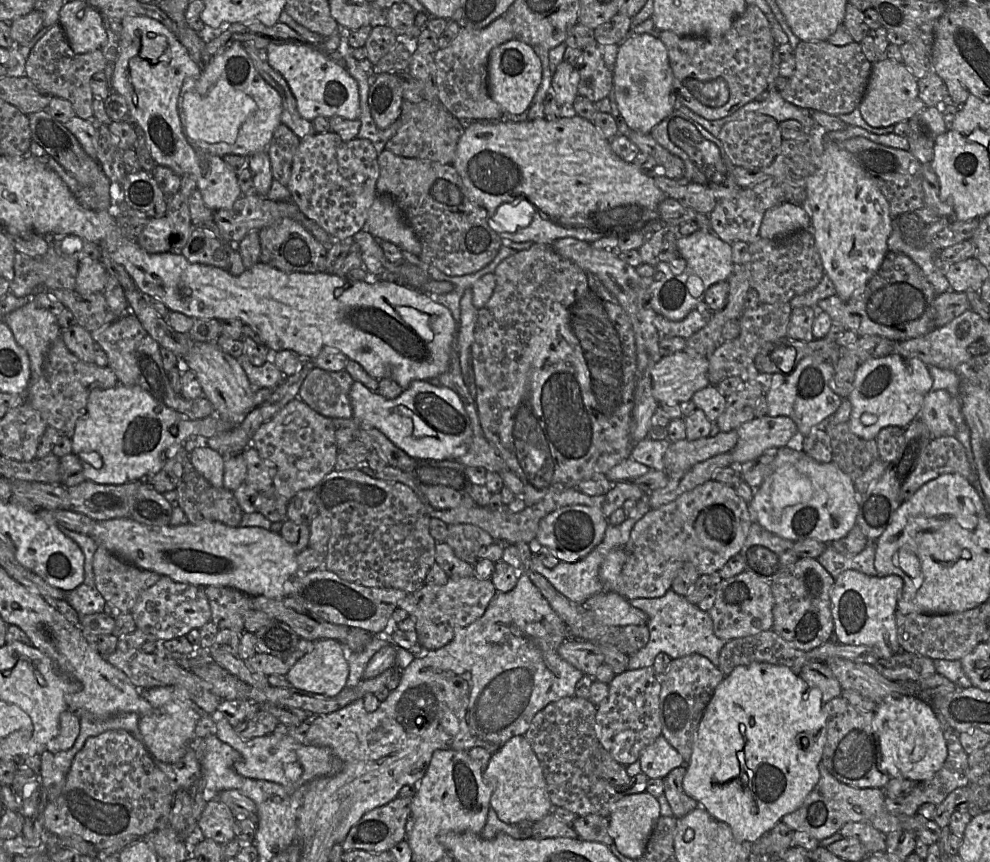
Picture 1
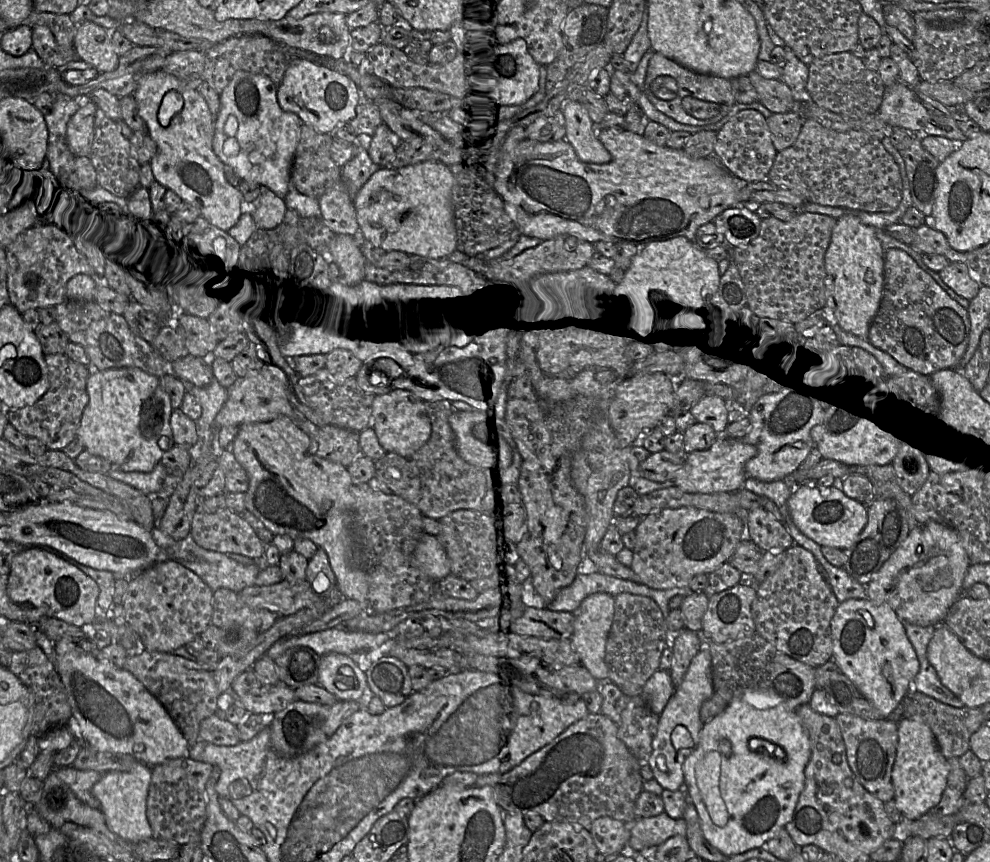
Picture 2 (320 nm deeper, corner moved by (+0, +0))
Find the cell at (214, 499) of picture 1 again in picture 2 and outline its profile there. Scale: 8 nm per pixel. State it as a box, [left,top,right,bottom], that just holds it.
[190,508,266,560]

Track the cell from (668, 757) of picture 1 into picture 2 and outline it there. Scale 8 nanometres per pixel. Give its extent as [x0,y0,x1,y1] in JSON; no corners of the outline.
[648,648,714,793]

